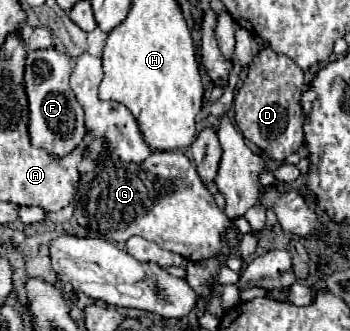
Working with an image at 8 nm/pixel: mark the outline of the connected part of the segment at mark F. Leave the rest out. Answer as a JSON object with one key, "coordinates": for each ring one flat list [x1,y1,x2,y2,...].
{"coordinates":[[56,48,28,52,24,88,28,96,28,108,30,108,30,122,28,122,30,140,34,146,42,146,56,156,70,154,76,146,80,146,86,134,84,110,78,104,68,84,70,72,72,72,72,60,66,54,58,52]]}

